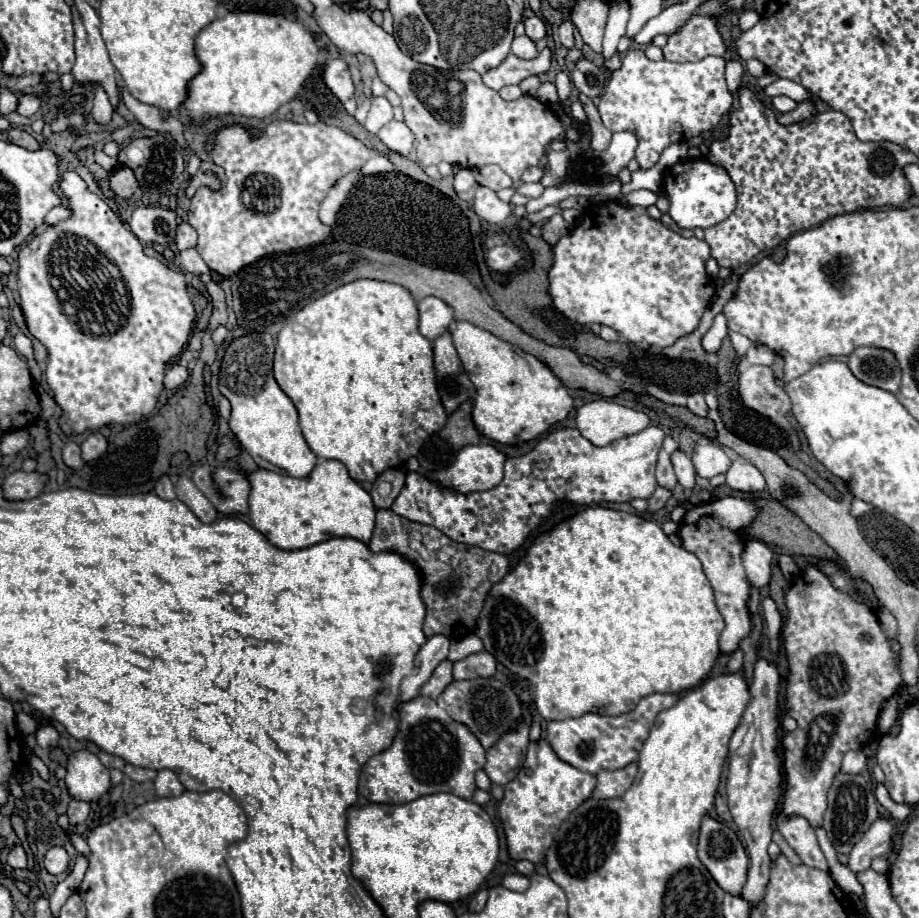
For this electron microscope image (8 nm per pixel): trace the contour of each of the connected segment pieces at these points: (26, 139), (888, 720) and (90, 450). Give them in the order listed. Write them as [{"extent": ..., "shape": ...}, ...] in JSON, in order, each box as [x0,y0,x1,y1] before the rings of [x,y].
[{"extent":[8,128,40,150],"shape":[[[10,128],[8,130],[8,142],[16,144],[16,146],[22,146],[26,150],[40,150],[40,144],[36,142],[36,138],[30,136],[24,130],[18,130],[18,128]]]},{"extent":[878,698,898,734],"shape":[[[890,698],[886,702],[882,702],[880,706],[880,716],[878,716],[878,728],[880,728],[880,734],[888,734],[890,728],[896,724],[898,720],[898,704],[896,704],[896,698]]]},{"extent":[82,432,106,462],"shape":[[[92,432],[84,442],[82,442],[82,458],[86,462],[92,462],[96,458],[100,458],[106,450],[106,438],[100,432]]]}]

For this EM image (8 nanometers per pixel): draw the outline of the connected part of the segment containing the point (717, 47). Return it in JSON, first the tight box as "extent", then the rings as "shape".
{"extent":[662,14,726,62],"shape":[[[694,14],[682,30],[678,30],[676,34],[672,34],[668,38],[668,44],[662,48],[662,52],[664,52],[664,58],[670,62],[698,62],[710,54],[712,56],[724,56],[726,44],[722,40],[720,30],[718,30],[718,18]]]}

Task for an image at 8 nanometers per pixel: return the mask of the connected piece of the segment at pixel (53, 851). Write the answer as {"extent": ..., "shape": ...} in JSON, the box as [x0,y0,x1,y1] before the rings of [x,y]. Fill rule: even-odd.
{"extent":[44,846,68,876],"shape":[[[58,846],[50,848],[50,850],[44,854],[44,868],[46,868],[50,874],[54,874],[54,876],[62,874],[62,872],[68,868],[68,854],[66,854],[66,850],[64,850],[64,848],[58,848]]]}

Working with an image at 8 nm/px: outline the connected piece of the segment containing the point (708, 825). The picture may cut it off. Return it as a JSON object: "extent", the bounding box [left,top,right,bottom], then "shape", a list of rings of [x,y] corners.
{"extent":[698,816,748,894],"shape":[[[704,816],[700,826],[700,844],[698,844],[698,858],[708,868],[712,878],[718,882],[718,886],[730,894],[742,894],[742,888],[746,884],[746,872],[748,872],[748,856],[744,846],[740,844],[734,830],[724,826],[722,822]]]}

